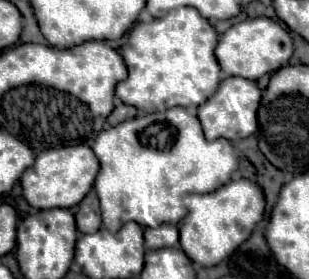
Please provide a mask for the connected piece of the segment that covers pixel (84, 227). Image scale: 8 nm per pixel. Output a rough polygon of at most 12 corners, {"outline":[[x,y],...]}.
{"outline":[[95,193],[83,199],[75,213],[81,233],[101,227],[101,213]]}

